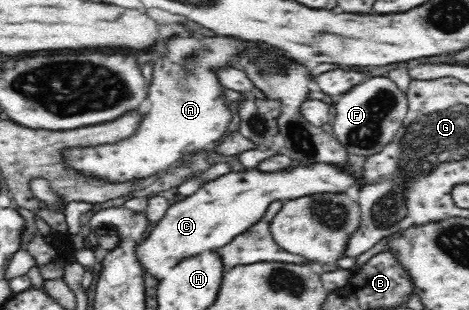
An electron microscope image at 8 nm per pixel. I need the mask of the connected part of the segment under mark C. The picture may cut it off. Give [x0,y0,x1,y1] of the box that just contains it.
[137,164,358,280]

